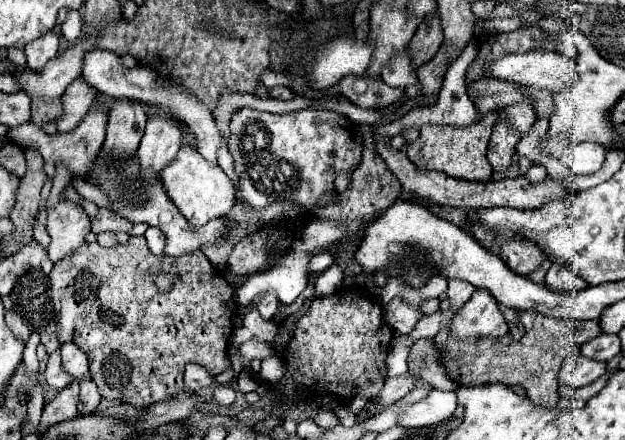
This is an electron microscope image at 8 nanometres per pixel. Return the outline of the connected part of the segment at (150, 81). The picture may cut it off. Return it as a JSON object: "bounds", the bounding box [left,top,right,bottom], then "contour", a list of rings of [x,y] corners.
{"bounds":[82,49,224,165],"contour":[[[92,49],[84,55],[84,63],[82,63],[82,79],[86,79],[86,83],[102,93],[106,93],[108,97],[126,97],[126,99],[136,99],[136,101],[144,101],[144,103],[152,103],[152,105],[160,105],[162,109],[168,109],[170,113],[174,113],[178,119],[182,119],[190,131],[196,135],[196,147],[198,153],[210,161],[212,165],[218,165],[218,149],[224,147],[224,137],[220,135],[212,113],[208,111],[208,107],[204,107],[194,95],[190,95],[186,89],[182,87],[174,87],[168,83],[162,83],[158,79],[158,75],[148,69],[148,67],[132,67],[126,69],[120,63],[120,57],[116,53],[110,51],[100,51],[100,49]]]}

